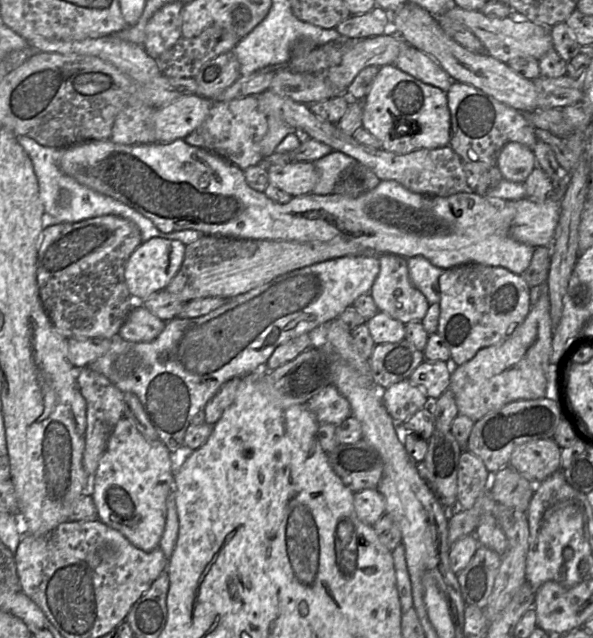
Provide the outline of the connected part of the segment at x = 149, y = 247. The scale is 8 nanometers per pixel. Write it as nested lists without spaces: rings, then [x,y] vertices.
[[[151,238],[134,250],[125,265],[124,278],[135,301],[142,302],[165,290],[181,267],[185,248],[186,245],[178,240]]]

